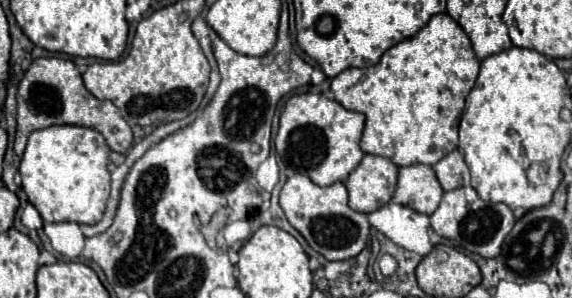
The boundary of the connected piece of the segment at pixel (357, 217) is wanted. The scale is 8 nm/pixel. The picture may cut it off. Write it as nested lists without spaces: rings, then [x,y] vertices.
[[[296,173],[288,177],[280,191],[280,207],[284,209],[290,225],[306,239],[306,243],[330,261],[356,257],[366,247],[370,233],[368,215],[348,207],[348,193],[344,183],[320,187],[308,175]]]

